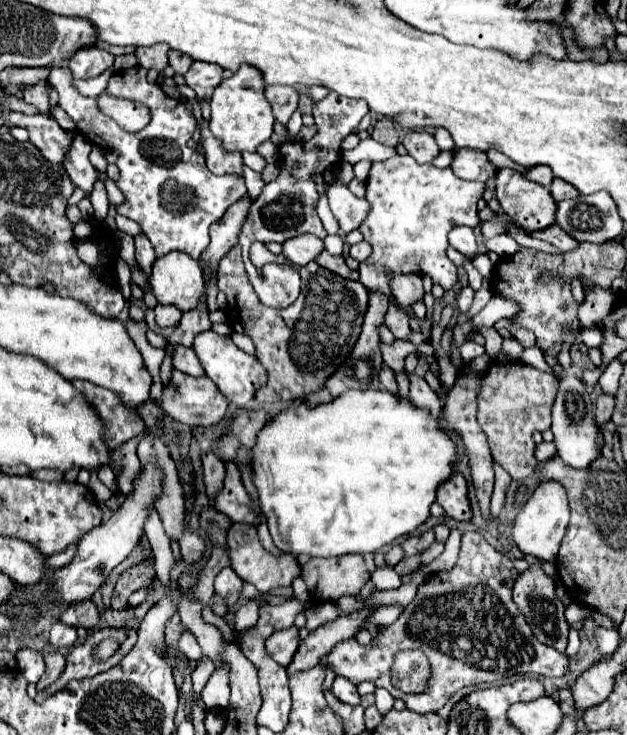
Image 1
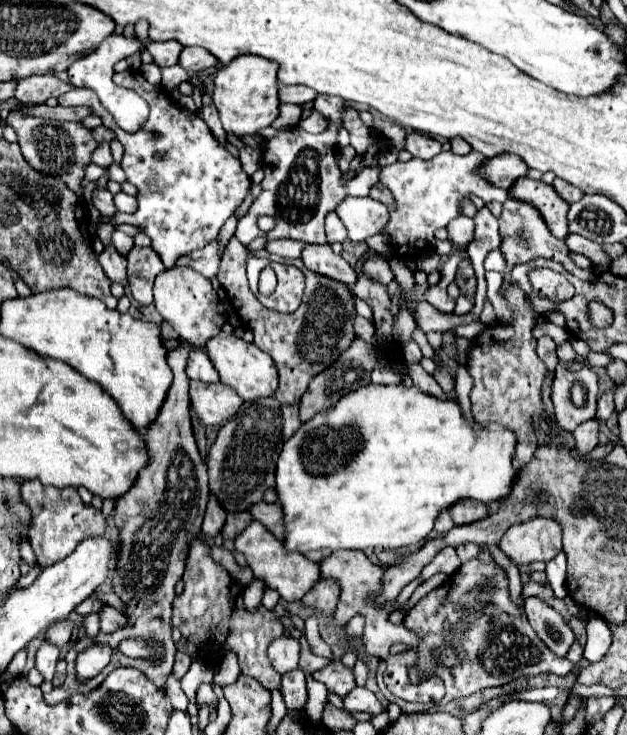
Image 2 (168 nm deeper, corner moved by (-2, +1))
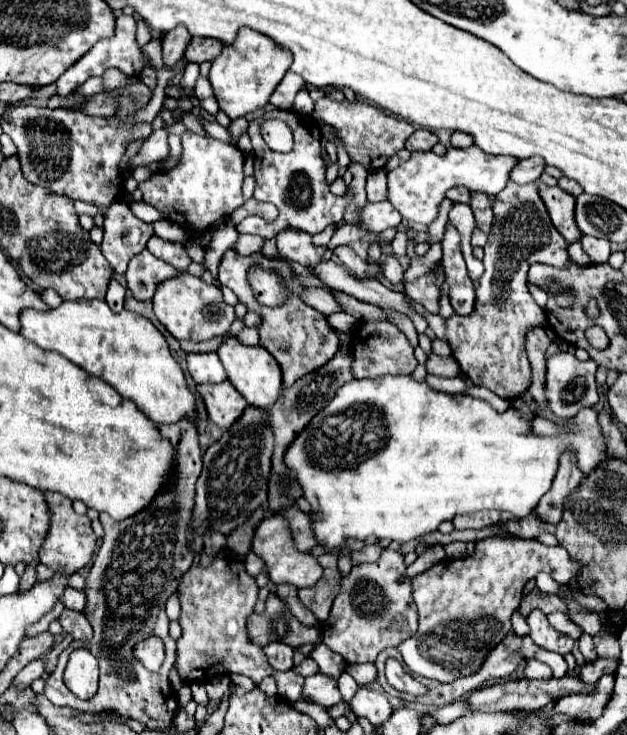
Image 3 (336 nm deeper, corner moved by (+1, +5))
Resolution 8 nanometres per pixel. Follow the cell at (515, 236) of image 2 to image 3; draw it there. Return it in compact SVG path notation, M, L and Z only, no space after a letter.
M508 182L508 186L496 196L494 200L494 224L492 232L488 234L488 242L484 246L484 274L474 282L476 290L476 302L472 314L464 318L448 318L446 320L446 338L452 348L452 356L460 364L462 372L476 384L484 386L498 396L510 400L512 396L520 396L530 388L530 362L524 350L526 334L534 326L546 326L546 314L544 310L534 302L526 288L526 272L530 264L542 262L542 264L552 264L556 268L564 268L570 258L568 258L568 244L560 236L560 232L554 228L546 206L538 194L538 184L516 184Z

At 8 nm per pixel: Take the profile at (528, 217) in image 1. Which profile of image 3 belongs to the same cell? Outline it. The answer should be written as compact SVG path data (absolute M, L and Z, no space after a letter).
M540 182L540 196L548 208L548 214L556 226L556 230L566 238L568 244L578 242L582 238L582 232L578 230L576 222L574 222L574 204L576 198L568 192L564 192L562 188L554 186L544 186Z

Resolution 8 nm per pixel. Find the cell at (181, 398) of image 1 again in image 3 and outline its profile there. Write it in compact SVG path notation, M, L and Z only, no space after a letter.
M228 380L222 384L200 384L198 392L204 398L208 418L220 428L230 428L248 406L242 394L238 394L238 390Z

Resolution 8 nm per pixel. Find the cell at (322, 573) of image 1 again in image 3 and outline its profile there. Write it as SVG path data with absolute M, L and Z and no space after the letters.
M384 548L376 562L358 564L342 578L342 588L334 600L330 618L322 624L322 644L338 652L348 664L376 662L376 656L382 650L404 642L416 628L418 612L412 600L404 556L392 548Z

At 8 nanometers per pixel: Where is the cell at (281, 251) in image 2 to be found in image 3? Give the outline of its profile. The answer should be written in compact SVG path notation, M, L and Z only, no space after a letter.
M240 234L238 240L236 240L236 244L232 246L232 250L236 250L236 252L242 254L242 256L248 256L248 254L258 252L262 246L264 246L264 238L260 238L260 236L244 236L244 234Z

